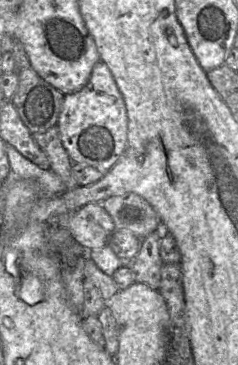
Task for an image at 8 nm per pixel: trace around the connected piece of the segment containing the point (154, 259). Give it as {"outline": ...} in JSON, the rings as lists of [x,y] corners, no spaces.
{"outline":[[[163,229],[157,230],[141,239],[139,251],[131,265],[135,282],[144,283],[156,291],[160,286],[161,268],[164,264],[160,256],[163,232]]]}

